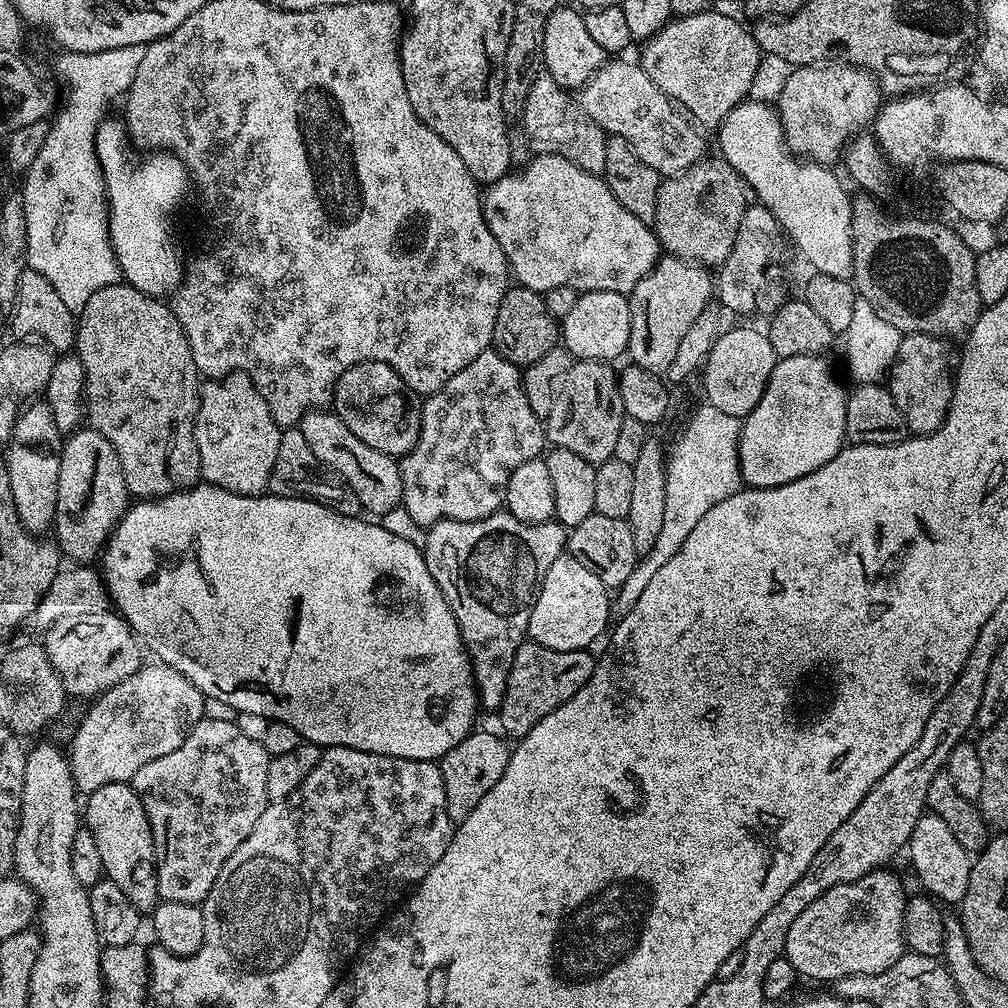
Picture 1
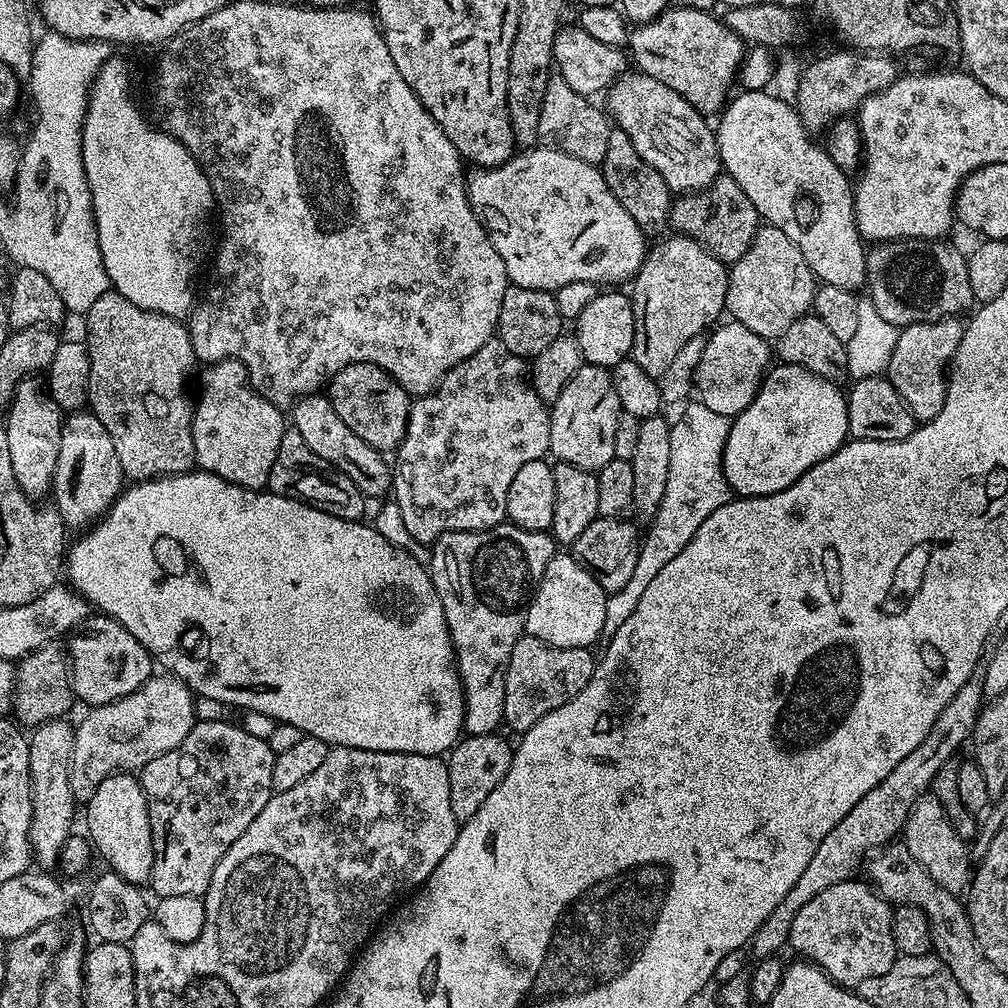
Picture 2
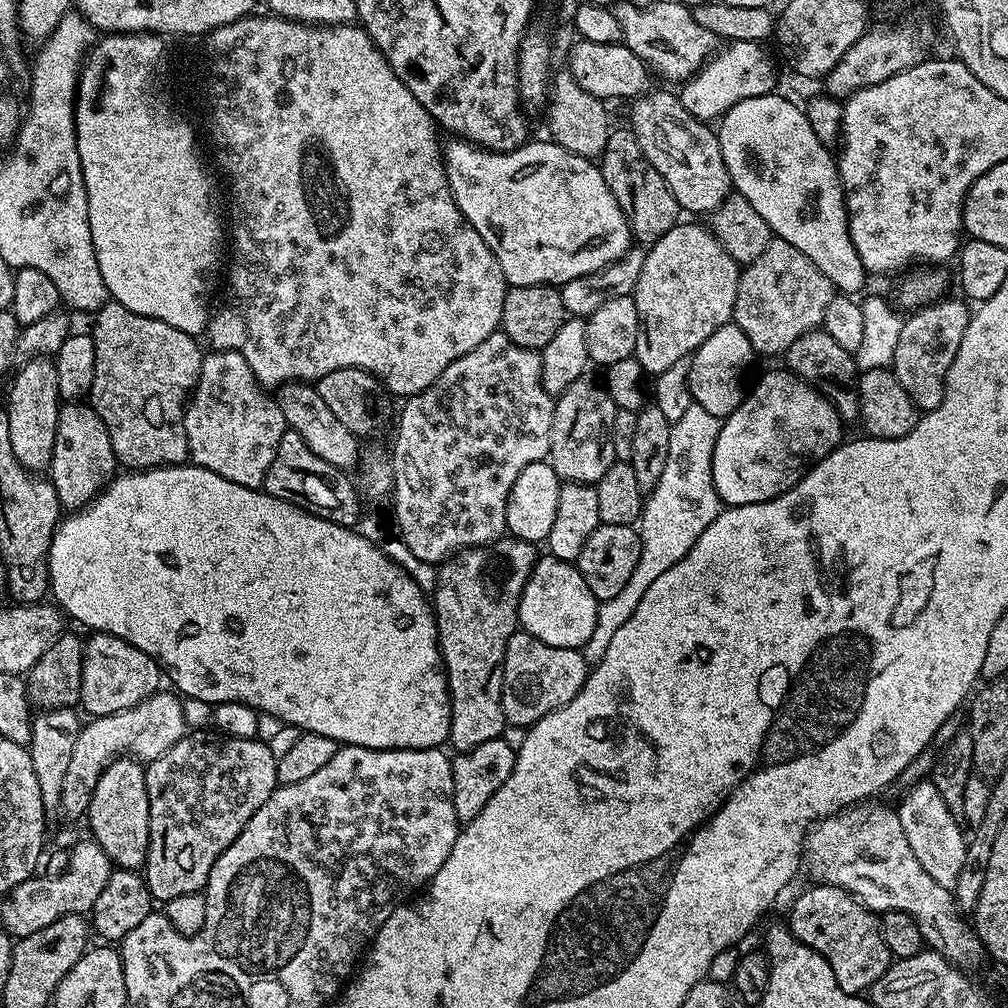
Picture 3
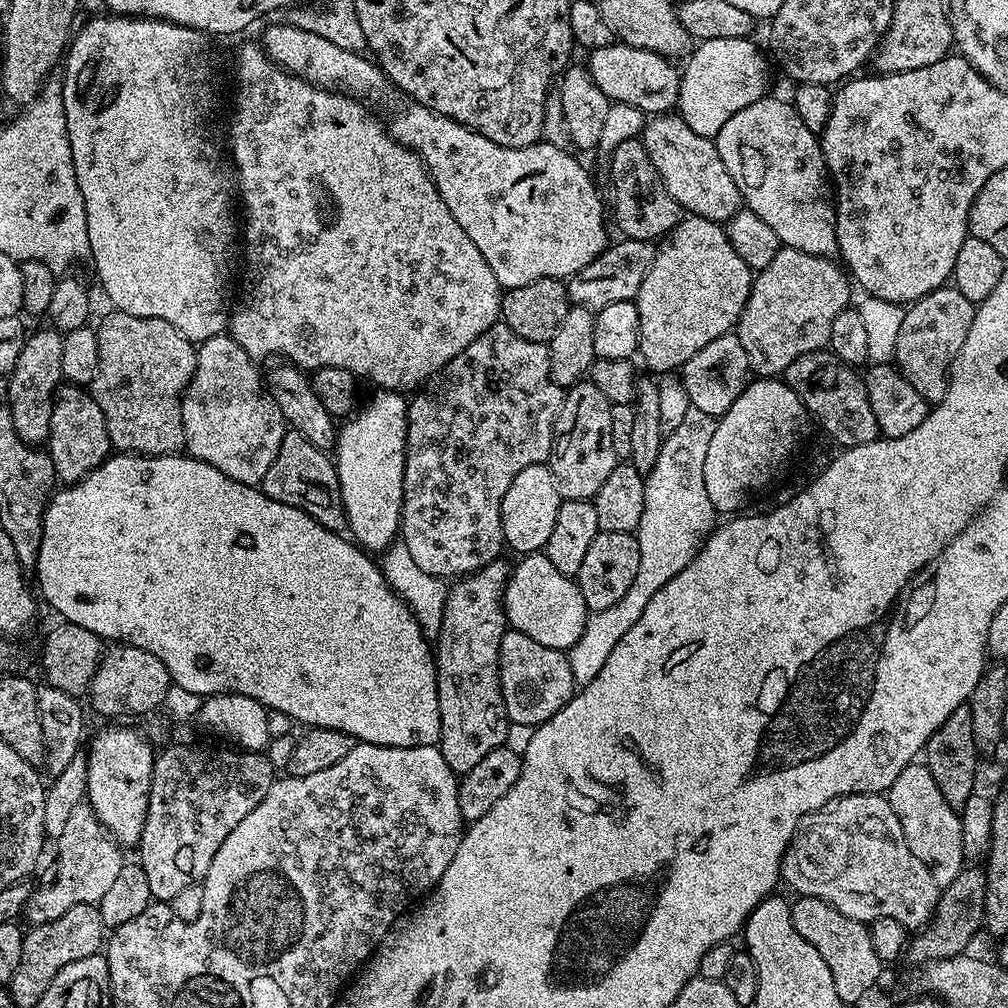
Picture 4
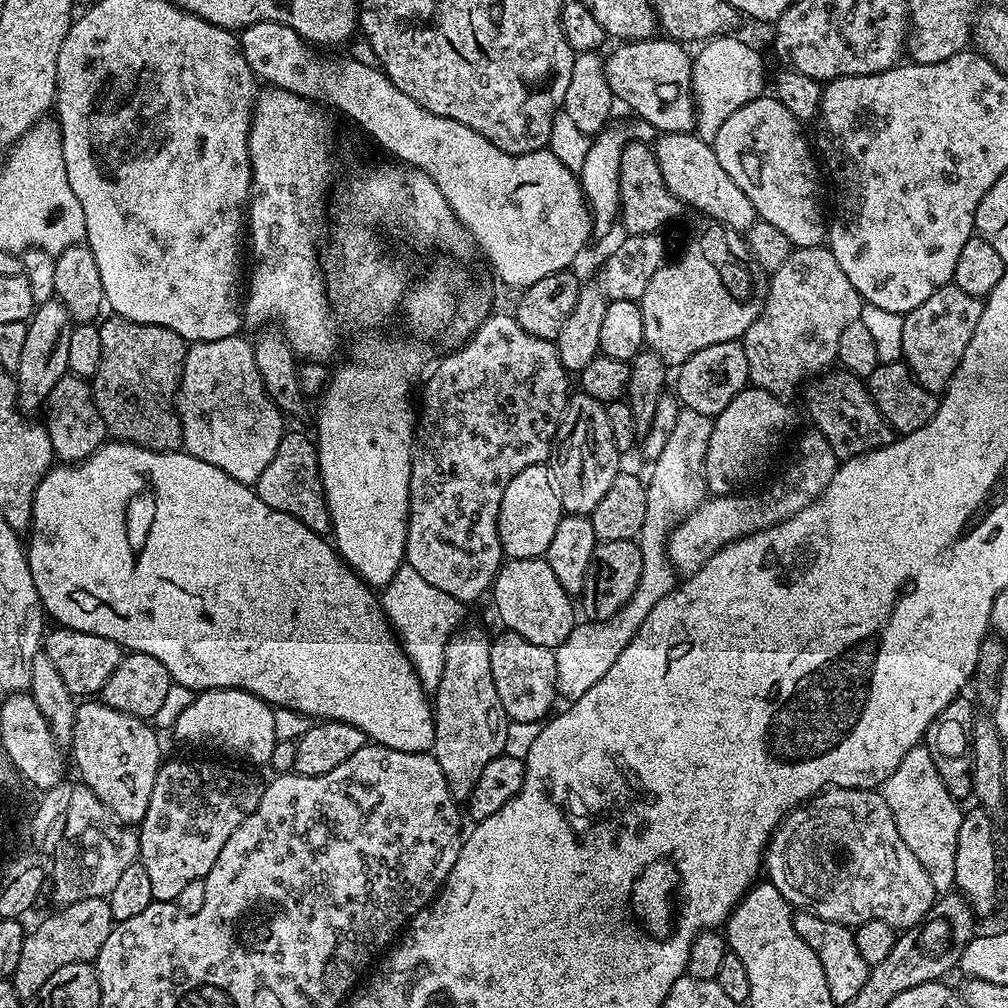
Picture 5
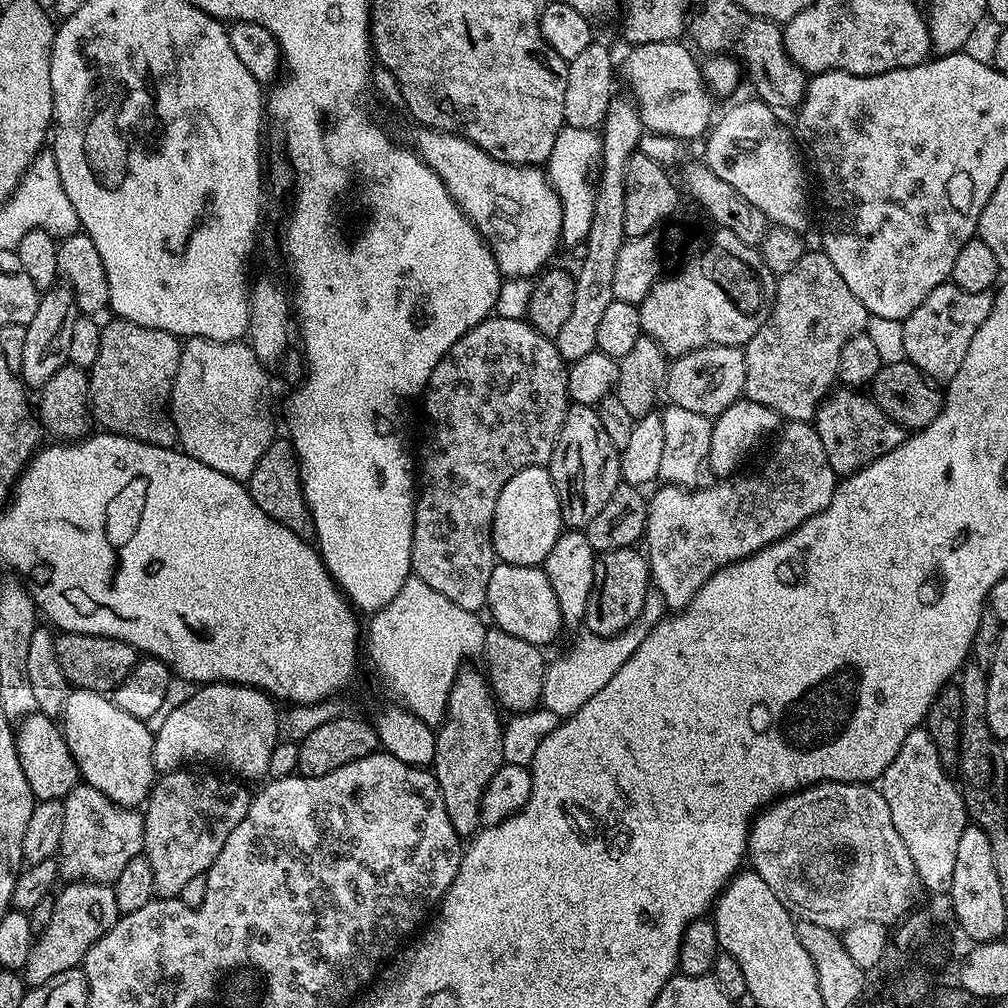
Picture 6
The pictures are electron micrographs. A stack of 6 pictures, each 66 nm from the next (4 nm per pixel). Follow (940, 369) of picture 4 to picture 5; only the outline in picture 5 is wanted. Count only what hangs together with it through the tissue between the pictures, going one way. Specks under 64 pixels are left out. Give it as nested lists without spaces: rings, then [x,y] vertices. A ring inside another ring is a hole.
[[[949,282],[934,290],[934,294],[930,294],[922,306],[904,316],[902,360],[914,378],[926,386],[926,390],[937,394],[946,391],[950,378],[954,378],[954,370],[958,370],[958,362],[962,362],[962,354],[966,354],[966,346],[970,346],[970,338],[974,338],[983,309],[984,300],[981,297],[966,294],[966,290]]]

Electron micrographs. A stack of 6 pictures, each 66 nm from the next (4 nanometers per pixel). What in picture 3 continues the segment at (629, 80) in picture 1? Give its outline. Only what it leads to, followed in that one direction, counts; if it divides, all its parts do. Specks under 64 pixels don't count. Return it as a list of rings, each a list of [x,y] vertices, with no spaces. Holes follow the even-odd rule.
[[[674,91],[645,94],[631,101],[630,127],[642,146],[642,154],[662,174],[670,194],[685,213],[711,214],[721,208],[733,191],[732,179],[722,158],[720,137],[707,123],[692,116],[683,106],[681,97]]]

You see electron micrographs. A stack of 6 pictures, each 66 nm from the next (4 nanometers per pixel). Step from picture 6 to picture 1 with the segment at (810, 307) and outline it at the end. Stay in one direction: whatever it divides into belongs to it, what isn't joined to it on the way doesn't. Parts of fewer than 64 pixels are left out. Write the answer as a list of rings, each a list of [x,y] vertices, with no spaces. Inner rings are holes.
[[[759,202],[749,203],[740,219],[734,246],[730,246],[726,262],[720,264],[714,276],[714,296],[719,307],[732,312],[752,312],[755,308],[765,314],[775,312],[786,299],[780,285],[779,268],[784,260],[784,244],[786,248],[785,237],[774,214]]]

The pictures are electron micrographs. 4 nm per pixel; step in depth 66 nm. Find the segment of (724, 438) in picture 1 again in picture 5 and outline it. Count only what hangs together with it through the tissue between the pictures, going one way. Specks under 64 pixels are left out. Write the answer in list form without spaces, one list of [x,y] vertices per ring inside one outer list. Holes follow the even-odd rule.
[[[681,407],[678,422],[674,422],[674,430],[670,438],[666,438],[666,447],[662,454],[651,465],[652,477],[647,477],[648,505],[646,506],[646,522],[642,526],[638,543],[642,550],[642,578],[638,578],[638,586],[634,590],[632,600],[614,614],[609,620],[588,620],[577,623],[572,633],[555,648],[556,654],[556,690],[565,701],[571,702],[582,698],[594,682],[599,682],[606,670],[614,666],[618,654],[630,646],[630,642],[638,634],[642,622],[646,622],[650,610],[666,598],[673,588],[677,587],[678,578],[668,562],[668,535],[674,525],[698,510],[709,495],[708,486],[704,483],[704,459],[710,446],[710,430],[713,417],[698,414],[698,410]]]

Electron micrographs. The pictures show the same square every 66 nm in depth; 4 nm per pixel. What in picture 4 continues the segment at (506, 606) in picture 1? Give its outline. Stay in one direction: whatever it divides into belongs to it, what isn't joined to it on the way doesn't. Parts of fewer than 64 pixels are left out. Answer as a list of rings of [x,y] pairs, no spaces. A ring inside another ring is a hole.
[[[503,559],[495,560],[492,564],[478,569],[477,572],[471,572],[468,576],[459,577],[451,585],[448,597],[446,598],[444,613],[442,614],[442,626],[440,627],[440,631],[435,633],[434,636],[436,685],[438,686],[438,710],[440,711],[440,743],[438,747],[442,758],[446,758],[446,766],[450,766],[450,770],[457,774],[474,770],[474,766],[478,766],[478,762],[482,762],[482,758],[486,758],[486,754],[490,754],[490,750],[498,750],[509,743],[508,728],[510,729],[510,721],[506,714],[506,706],[504,705],[502,690],[500,689],[500,647],[502,646],[502,638],[505,631],[509,627],[508,618],[504,615],[504,586],[508,582],[510,568],[509,565],[506,566],[504,563]]]

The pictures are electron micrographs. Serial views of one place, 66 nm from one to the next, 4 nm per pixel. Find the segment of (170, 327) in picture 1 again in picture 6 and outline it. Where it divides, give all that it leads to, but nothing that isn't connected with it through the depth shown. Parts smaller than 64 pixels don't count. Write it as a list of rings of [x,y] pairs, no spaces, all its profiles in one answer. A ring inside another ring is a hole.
[[[112,318],[100,330],[98,358],[88,372],[88,403],[92,419],[101,429],[125,436],[131,440],[141,440],[159,448],[171,448],[177,443],[176,427],[172,421],[170,401],[172,383],[178,374],[178,362],[182,347],[181,337],[166,330],[154,330],[150,326],[138,326],[129,320]]]

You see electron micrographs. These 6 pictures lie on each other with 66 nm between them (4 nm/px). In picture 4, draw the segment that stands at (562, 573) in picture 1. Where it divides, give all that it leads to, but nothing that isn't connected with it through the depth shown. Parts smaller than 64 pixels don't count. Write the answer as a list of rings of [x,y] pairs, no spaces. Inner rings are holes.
[[[543,551],[521,555],[517,560],[520,561],[517,562],[516,568],[514,564],[504,586],[504,615],[507,616],[509,625],[515,631],[534,638],[534,642],[542,642],[542,646],[561,650],[573,648],[578,638],[582,638],[582,630],[590,615],[582,598],[580,585],[573,577],[562,574],[562,570],[555,568],[554,562],[550,562],[550,558],[544,555]]]

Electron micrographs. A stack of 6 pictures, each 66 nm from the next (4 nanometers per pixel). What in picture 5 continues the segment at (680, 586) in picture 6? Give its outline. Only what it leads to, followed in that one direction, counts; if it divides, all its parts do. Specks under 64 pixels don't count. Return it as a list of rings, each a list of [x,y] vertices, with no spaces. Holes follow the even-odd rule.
[[[808,430],[801,438],[796,457],[789,462],[788,469],[761,496],[712,496],[685,520],[679,521],[668,535],[669,565],[681,577],[693,576],[719,548],[725,548],[730,542],[741,540],[752,532],[761,532],[763,528],[780,524],[798,514],[798,510],[810,506],[810,502],[817,500],[822,490],[826,490],[837,467],[838,461],[834,450],[830,450],[830,442],[826,442],[820,432]]]

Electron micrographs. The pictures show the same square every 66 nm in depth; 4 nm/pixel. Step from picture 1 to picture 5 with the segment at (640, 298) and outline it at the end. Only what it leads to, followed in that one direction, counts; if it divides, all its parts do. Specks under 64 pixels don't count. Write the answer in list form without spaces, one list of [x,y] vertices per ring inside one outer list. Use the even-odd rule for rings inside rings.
[[[712,222],[707,226],[709,228],[702,229],[685,246],[684,253],[673,264],[671,261],[661,266],[658,274],[650,278],[646,294],[642,294],[638,301],[642,310],[642,330],[647,351],[658,354],[666,366],[682,365],[694,354],[698,354],[698,350],[706,350],[706,346],[740,340],[764,311],[769,277],[748,251],[745,237],[724,224]]]

